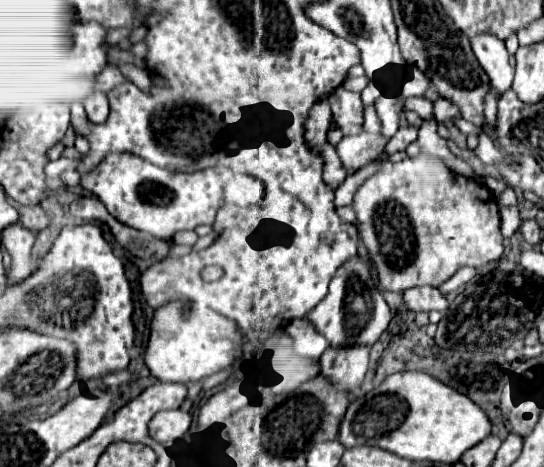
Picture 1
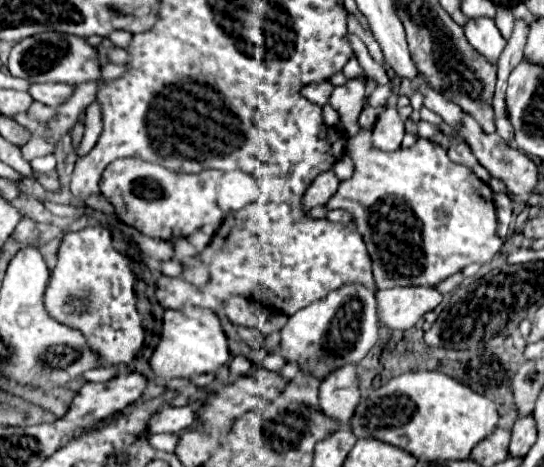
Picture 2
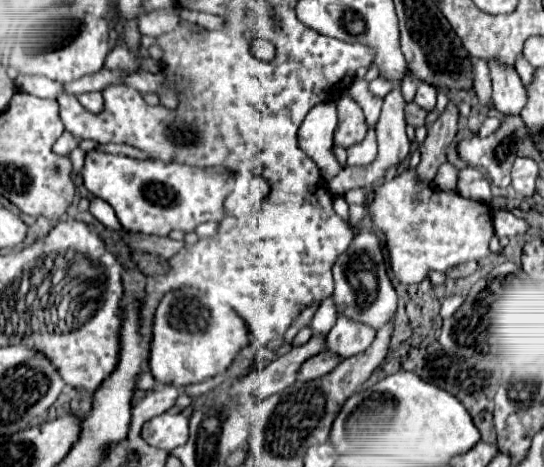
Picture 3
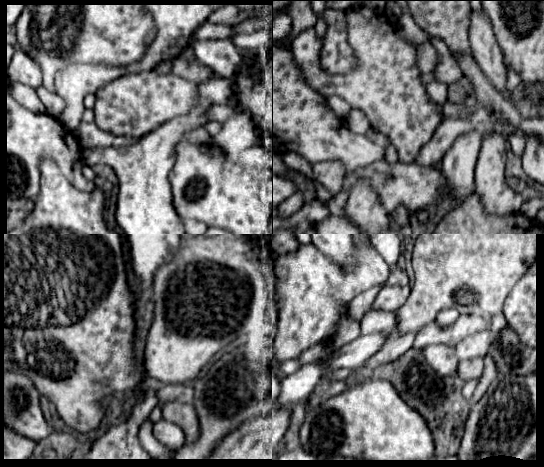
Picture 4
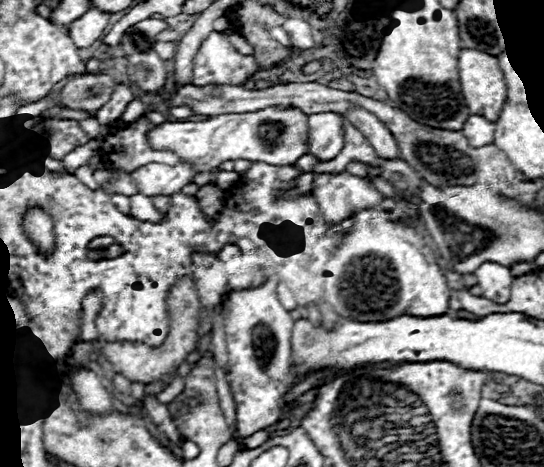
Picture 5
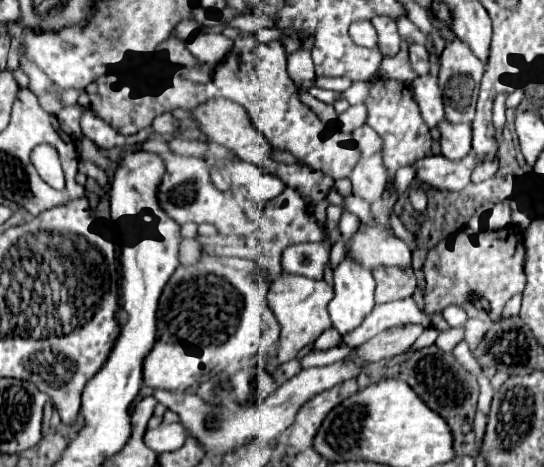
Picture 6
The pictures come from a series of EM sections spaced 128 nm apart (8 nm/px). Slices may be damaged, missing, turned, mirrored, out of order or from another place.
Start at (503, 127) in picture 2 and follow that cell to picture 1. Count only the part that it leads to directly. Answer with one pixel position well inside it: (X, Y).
(491, 98)

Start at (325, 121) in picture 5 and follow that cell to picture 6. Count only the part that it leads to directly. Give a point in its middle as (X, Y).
(354, 298)

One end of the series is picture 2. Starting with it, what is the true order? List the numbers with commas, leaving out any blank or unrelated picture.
2, 1, 3, 5, 6, 4

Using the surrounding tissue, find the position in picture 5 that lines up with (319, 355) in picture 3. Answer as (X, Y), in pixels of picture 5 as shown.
(376, 155)

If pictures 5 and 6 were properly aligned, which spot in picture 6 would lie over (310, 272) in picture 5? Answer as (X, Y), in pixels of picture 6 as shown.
(225, 260)

